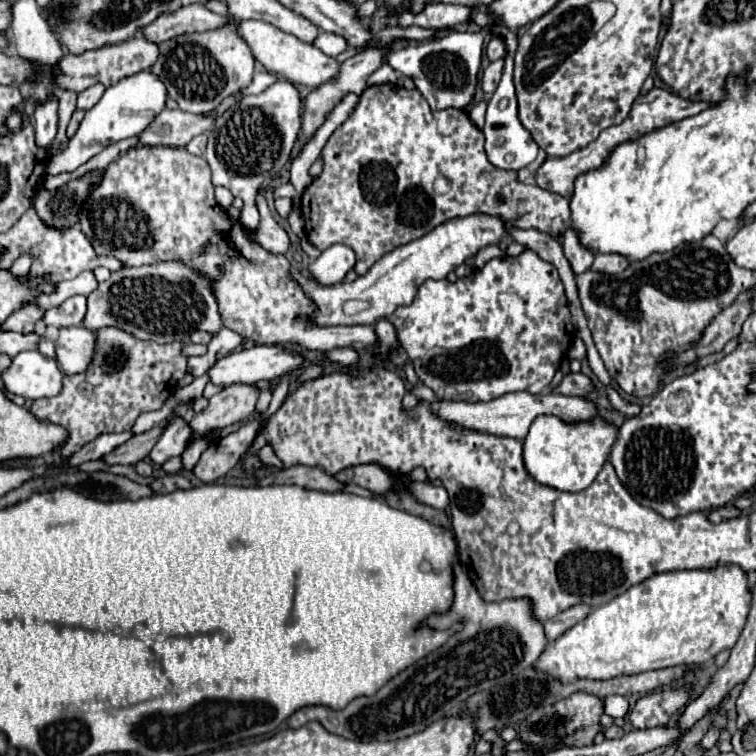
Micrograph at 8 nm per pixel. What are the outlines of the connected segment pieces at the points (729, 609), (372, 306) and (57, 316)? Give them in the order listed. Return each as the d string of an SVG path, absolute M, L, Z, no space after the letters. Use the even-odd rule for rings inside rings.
M725 564L701 570L675 570L655 574L641 584L629 588L621 596L613 598L605 606L597 606L581 624L575 624L549 644L535 668L553 672L557 680L607 680L621 674L639 674L647 670L659 670L681 664L703 664L713 660L721 650L731 650L741 636L751 608L751 590L747 584L747 572L737 564Z
M471 214L461 218L451 218L429 234L395 248L393 252L385 254L377 260L365 276L359 276L351 284L335 284L335 286L319 286L317 282L295 274L293 278L303 286L305 294L317 304L317 312L313 320L321 326L329 324L375 324L381 316L389 318L397 306L405 306L413 302L417 288L427 280L443 280L451 270L461 266L467 258L475 256L481 248L489 244L499 244L507 238L509 224L503 222L499 216L487 214Z
M71 296L67 298L61 306L49 308L43 314L43 322L47 326L57 326L57 328L67 328L67 326L81 326L81 320L85 316L85 296Z

